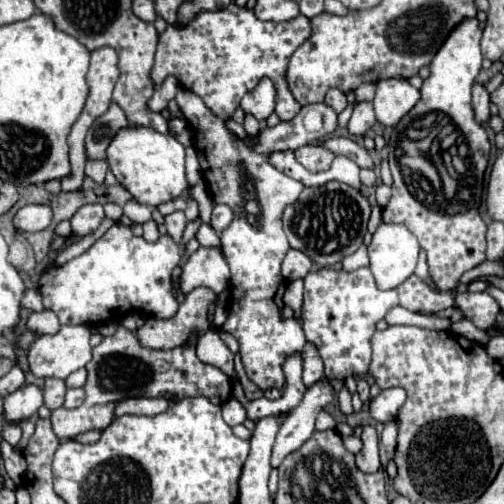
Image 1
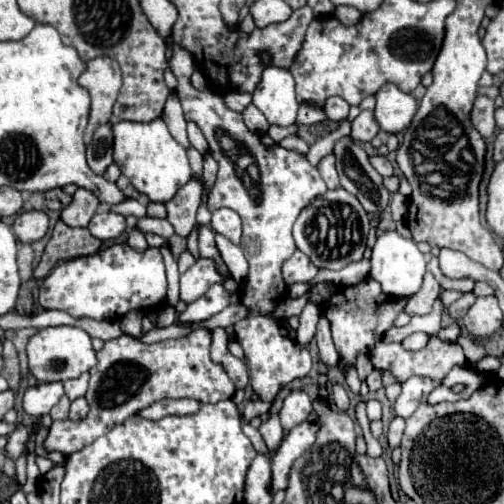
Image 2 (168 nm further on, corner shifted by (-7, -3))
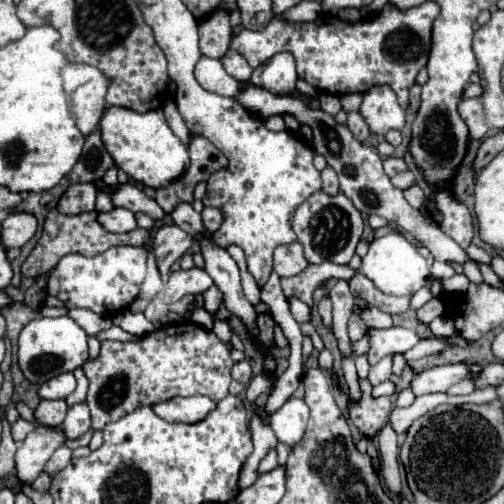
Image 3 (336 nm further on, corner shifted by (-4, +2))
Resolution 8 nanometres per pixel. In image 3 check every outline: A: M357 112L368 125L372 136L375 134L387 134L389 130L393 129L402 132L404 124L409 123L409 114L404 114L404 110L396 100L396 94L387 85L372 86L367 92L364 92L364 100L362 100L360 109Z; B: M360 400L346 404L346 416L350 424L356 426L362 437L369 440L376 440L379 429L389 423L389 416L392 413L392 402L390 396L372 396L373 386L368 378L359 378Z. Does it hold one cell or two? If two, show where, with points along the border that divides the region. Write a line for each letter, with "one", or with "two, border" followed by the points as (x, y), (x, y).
A: one
B: one

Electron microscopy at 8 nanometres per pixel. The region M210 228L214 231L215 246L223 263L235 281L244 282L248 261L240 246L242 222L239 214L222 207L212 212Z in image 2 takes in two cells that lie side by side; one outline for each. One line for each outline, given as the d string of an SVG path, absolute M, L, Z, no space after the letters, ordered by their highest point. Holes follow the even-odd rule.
M222 207L212 212L212 219L210 228L216 233L227 237L231 242L240 244L242 237L242 222L239 214L228 209L228 207Z
M214 232L214 239L218 254L221 255L221 259L229 269L230 275L238 283L244 282L248 272L248 261L240 244L235 244L221 233L216 232Z

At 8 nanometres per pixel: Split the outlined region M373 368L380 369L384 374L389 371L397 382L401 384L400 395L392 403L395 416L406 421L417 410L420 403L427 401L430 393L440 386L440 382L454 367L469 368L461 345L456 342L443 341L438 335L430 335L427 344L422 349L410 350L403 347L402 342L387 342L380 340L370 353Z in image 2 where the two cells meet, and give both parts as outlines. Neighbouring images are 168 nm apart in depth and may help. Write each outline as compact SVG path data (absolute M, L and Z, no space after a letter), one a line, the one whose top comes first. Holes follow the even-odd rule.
M436 334L430 335L427 344L418 350L405 349L402 342L380 340L370 353L370 360L373 368L380 369L384 374L389 371L399 384L413 376L427 377L435 382L441 382L454 367L469 368L470 365L459 343L443 341Z
M409 377L401 384L400 395L392 403L395 416L402 417L406 421L417 410L418 404L426 402L430 393L440 385L440 382L427 377Z

